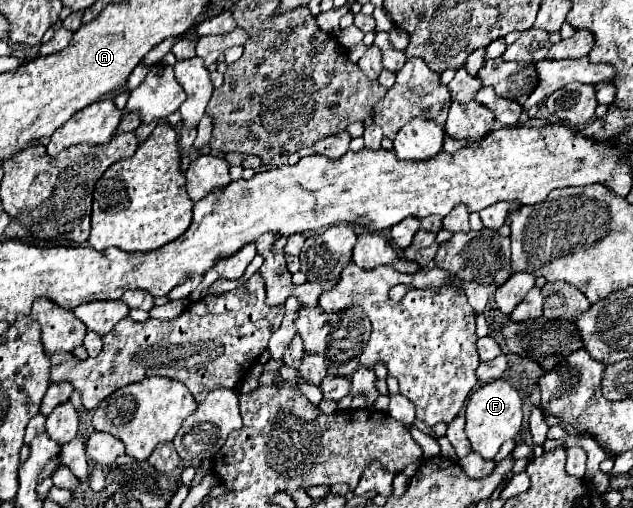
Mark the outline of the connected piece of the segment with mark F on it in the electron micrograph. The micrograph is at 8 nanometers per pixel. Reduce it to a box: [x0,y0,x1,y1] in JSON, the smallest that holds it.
[465,379,523,459]

